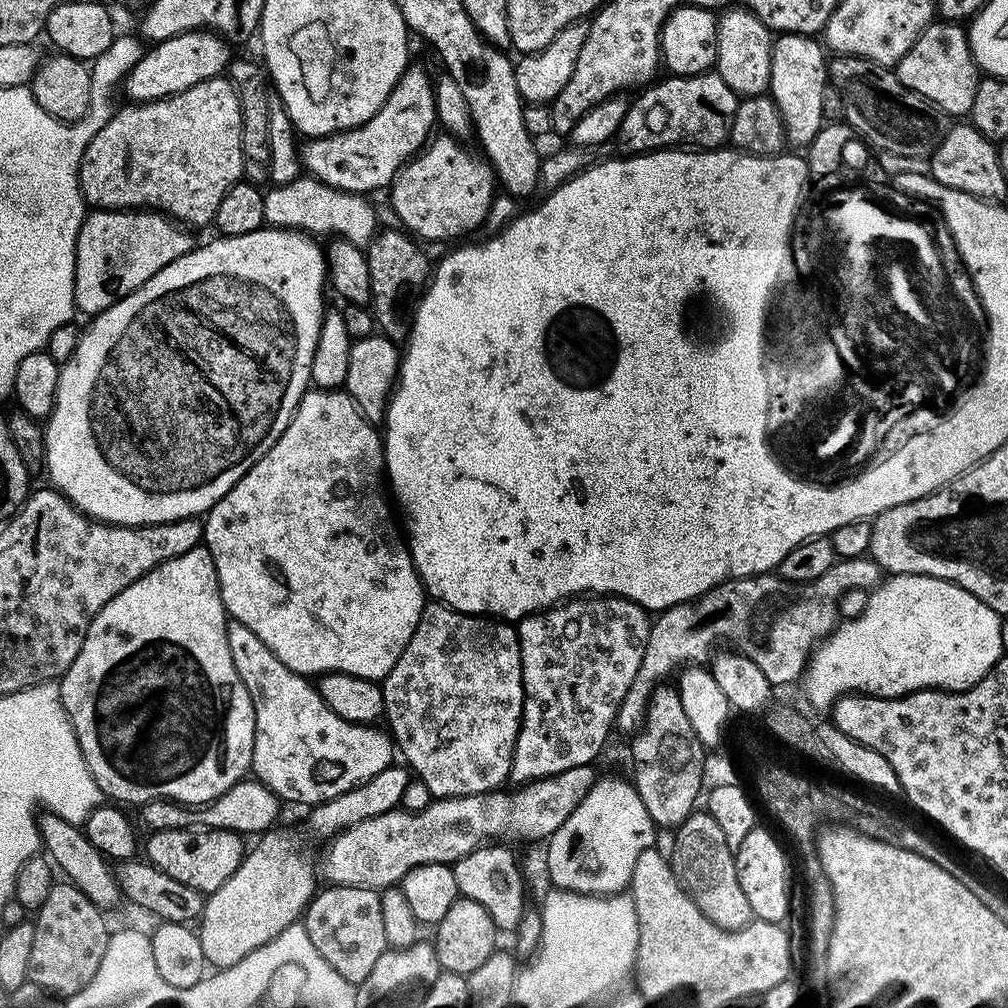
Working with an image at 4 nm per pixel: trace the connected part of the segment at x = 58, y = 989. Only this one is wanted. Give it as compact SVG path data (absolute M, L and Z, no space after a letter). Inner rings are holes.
M70 882L53 883L46 902L34 912L34 946L30 953L31 983L49 994L71 998L98 974L110 935L105 913Z

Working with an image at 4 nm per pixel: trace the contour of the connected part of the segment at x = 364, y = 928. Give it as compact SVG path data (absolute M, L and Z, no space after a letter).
M333 884L321 887L304 909L302 923L306 934L310 934L310 942L314 942L314 950L354 986L359 986L370 975L374 962L389 949L380 895L375 888Z

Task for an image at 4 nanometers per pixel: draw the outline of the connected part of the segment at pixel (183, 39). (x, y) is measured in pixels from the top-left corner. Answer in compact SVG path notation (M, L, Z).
M211 31L183 32L168 40L159 41L149 47L141 60L128 71L122 81L122 92L132 102L146 100L162 100L165 96L173 96L182 90L190 90L190 86L198 86L198 82L206 82L210 78L221 75L230 63L228 56L229 41Z

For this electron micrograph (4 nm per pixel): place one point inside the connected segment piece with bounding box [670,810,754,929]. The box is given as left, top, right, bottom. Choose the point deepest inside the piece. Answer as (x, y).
(706, 868)

